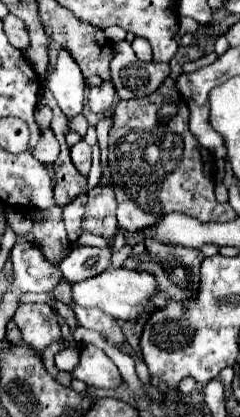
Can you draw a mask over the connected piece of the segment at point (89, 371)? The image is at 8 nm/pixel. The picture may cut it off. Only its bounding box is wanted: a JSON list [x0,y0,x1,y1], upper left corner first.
[71,345,123,389]

